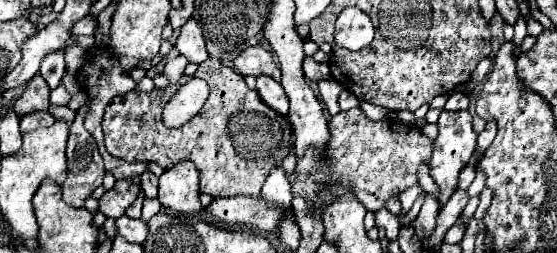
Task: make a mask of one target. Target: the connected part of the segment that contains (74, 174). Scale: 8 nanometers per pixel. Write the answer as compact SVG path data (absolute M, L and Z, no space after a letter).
M90 95L86 103L76 113L76 119L70 127L68 147L66 147L66 159L68 159L68 177L62 183L62 195L64 201L82 207L84 199L92 195L92 191L102 185L104 177L104 163L98 153L98 145L94 143L94 137L86 131L84 119L86 111L90 107Z

